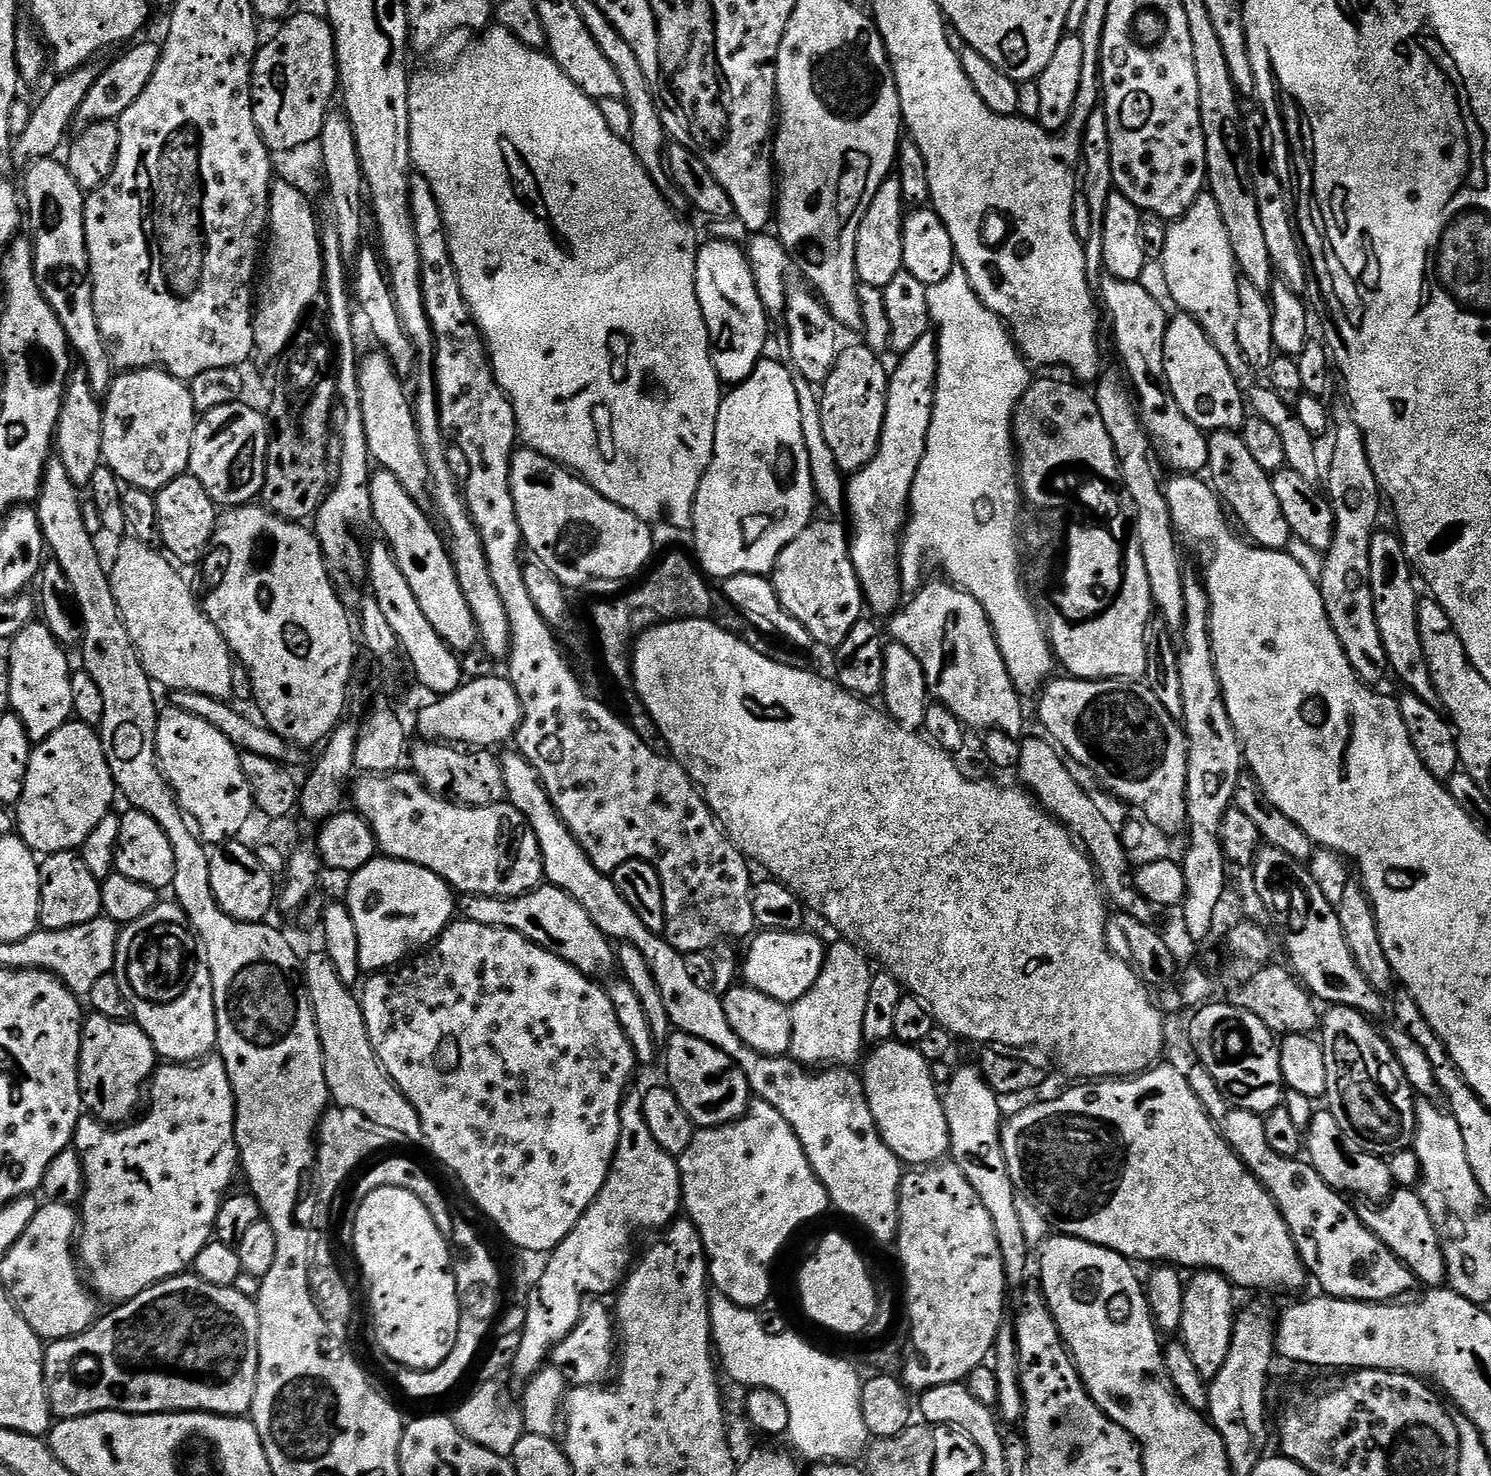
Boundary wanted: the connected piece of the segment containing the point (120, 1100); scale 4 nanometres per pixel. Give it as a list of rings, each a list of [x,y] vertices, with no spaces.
[[[95,1014],[85,1019],[80,1047],[80,1098],[95,1119],[109,1126],[131,1121],[141,1111],[140,1099],[145,1099],[146,1085],[157,1067],[156,1047],[139,1024]]]

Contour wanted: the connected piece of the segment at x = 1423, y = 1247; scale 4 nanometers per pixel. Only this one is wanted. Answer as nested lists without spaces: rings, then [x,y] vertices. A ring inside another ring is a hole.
[[[1412,1190],[1393,1191],[1387,1202],[1381,1203],[1375,1212],[1373,1205],[1361,1203],[1358,1211],[1360,1221],[1383,1242],[1388,1249],[1412,1271],[1413,1277],[1429,1289],[1439,1288],[1449,1279],[1448,1264],[1444,1261],[1444,1246],[1428,1207]]]

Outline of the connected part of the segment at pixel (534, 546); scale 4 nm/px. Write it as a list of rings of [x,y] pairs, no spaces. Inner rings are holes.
[[[521,447],[512,458],[512,493],[527,551],[546,562],[569,589],[580,588],[591,580],[639,577],[649,567],[648,559],[652,556],[649,521],[640,520],[610,502],[577,473],[530,447]]]

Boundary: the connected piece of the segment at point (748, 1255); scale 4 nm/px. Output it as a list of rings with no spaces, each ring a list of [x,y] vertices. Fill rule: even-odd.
[[[756,1098],[741,1120],[693,1131],[690,1146],[678,1157],[678,1163],[682,1208],[704,1243],[711,1287],[739,1308],[763,1309],[772,1292],[772,1263],[776,1255],[803,1224],[818,1219],[830,1208],[828,1192],[810,1166],[802,1142],[798,1142],[790,1122],[774,1106]]]

